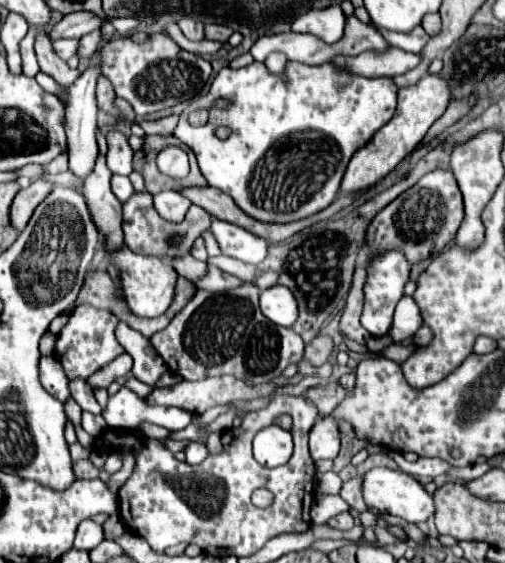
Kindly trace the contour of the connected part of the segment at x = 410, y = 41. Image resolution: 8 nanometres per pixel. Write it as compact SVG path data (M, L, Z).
M422 27L412 29L410 33L394 33L394 31L382 29L382 35L386 37L386 41L390 41L392 47L398 47L408 53L420 53L426 47L426 43L430 41L430 35Z

